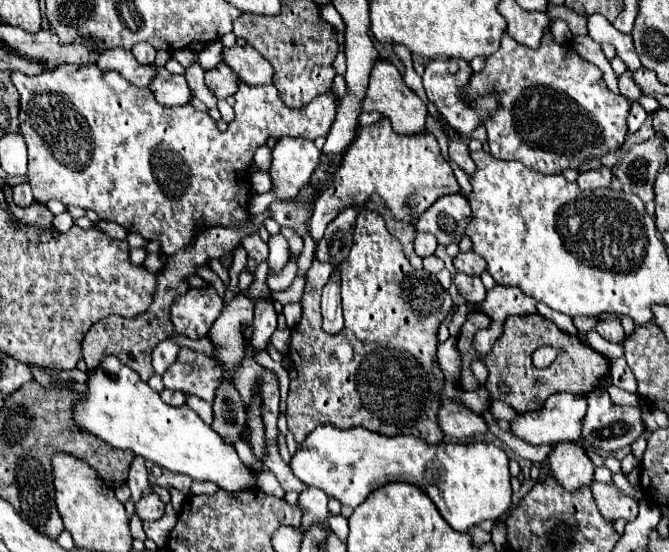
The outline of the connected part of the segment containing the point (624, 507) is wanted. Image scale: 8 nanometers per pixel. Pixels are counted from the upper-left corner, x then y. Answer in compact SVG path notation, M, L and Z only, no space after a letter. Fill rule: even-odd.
M592 482L590 490L594 494L600 514L606 520L616 522L616 520L624 518L626 522L632 522L638 518L638 504L630 496L626 496L622 490L618 490L616 486Z

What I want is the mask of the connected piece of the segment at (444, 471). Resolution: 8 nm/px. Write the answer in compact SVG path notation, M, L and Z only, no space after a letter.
M320 424L292 454L290 470L306 486L324 490L342 506L358 508L370 492L388 482L408 482L424 490L442 518L458 532L492 520L496 522L512 504L508 456L494 444L424 444L414 436L384 436L354 426L348 430Z

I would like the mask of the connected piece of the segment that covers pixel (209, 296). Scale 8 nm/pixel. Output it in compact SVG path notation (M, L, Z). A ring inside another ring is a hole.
M212 286L204 290L190 288L186 294L176 296L170 306L174 334L190 340L204 338L224 308L220 299Z

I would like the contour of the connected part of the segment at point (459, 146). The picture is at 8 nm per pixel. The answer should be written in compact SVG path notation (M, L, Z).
M456 140L456 142L450 142L450 150L448 150L448 158L450 162L458 164L468 176L472 176L476 172L476 166L468 154L468 144L464 140Z

